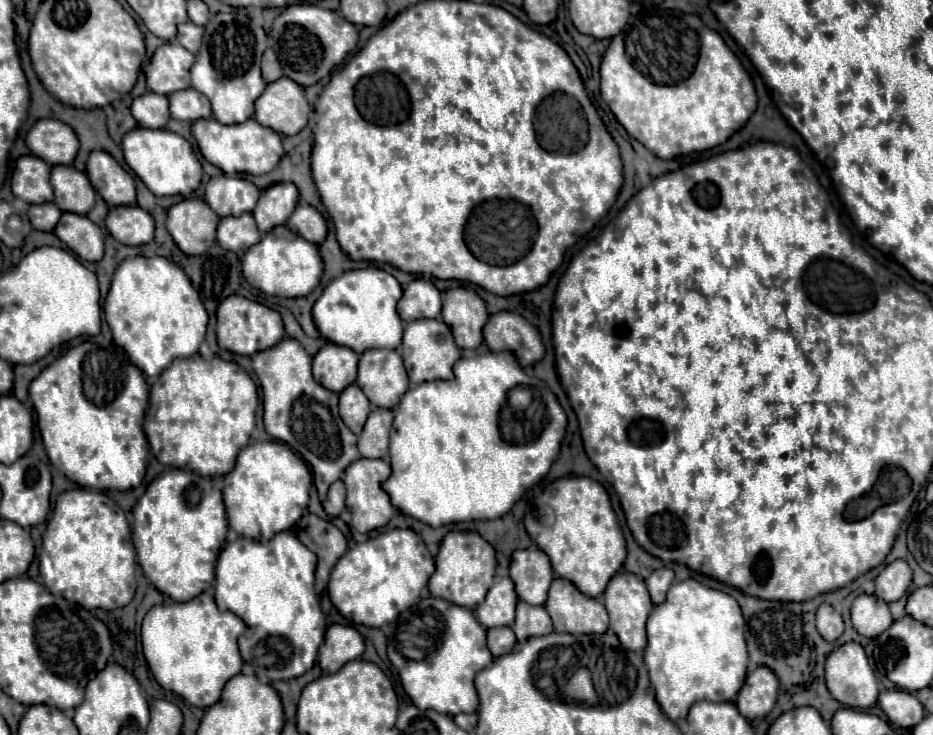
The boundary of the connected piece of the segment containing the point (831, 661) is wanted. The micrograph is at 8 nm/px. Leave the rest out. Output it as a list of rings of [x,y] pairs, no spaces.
[[[847,642],[847,644],[839,646],[837,650],[833,650],[827,656],[825,680],[827,680],[827,688],[829,688],[831,696],[835,700],[839,700],[841,704],[845,704],[845,706],[851,706],[851,708],[871,708],[877,702],[879,682],[875,678],[873,668],[869,666],[869,660],[867,660],[867,654],[865,654],[863,646],[857,644],[857,642]]]

